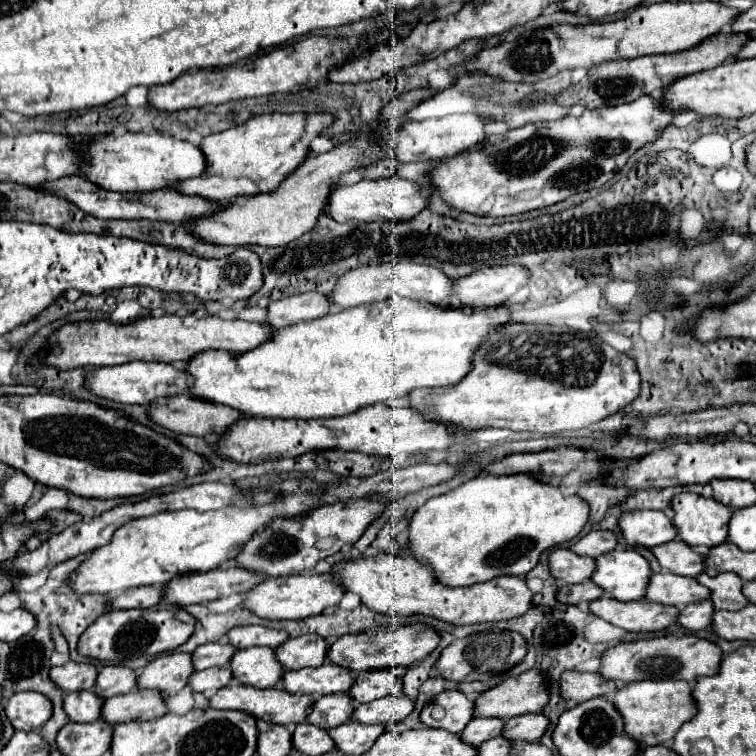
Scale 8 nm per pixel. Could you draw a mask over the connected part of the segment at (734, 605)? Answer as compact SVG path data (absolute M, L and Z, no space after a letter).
M706 573L698 575L698 581L712 591L712 603L716 609L738 611L748 605L748 599L742 593L742 579L736 573L724 573L710 577Z

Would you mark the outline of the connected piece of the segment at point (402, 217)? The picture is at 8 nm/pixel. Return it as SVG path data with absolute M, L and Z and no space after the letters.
M362 179L356 185L346 185L346 187L334 187L332 195L328 195L328 207L324 207L324 213L332 217L338 223L344 221L406 221L412 219L418 211L422 211L428 205L430 189L420 193L418 185L412 181L404 179L378 179L378 181L368 181Z

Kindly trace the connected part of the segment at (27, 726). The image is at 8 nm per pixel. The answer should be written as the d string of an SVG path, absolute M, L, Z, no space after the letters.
M20 691L6 703L6 715L20 731L36 731L52 717L52 701L46 695Z

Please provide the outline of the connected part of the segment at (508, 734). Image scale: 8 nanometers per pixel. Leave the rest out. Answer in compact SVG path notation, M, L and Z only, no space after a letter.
M544 713L518 715L506 721L502 735L510 741L540 741L550 725L550 719Z

